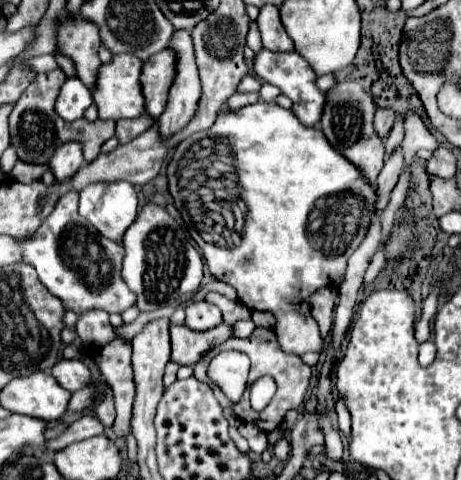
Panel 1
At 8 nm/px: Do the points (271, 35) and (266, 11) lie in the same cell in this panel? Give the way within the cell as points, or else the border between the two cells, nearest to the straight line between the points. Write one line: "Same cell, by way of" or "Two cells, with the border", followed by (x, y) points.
Same cell, by way of (266, 23)

